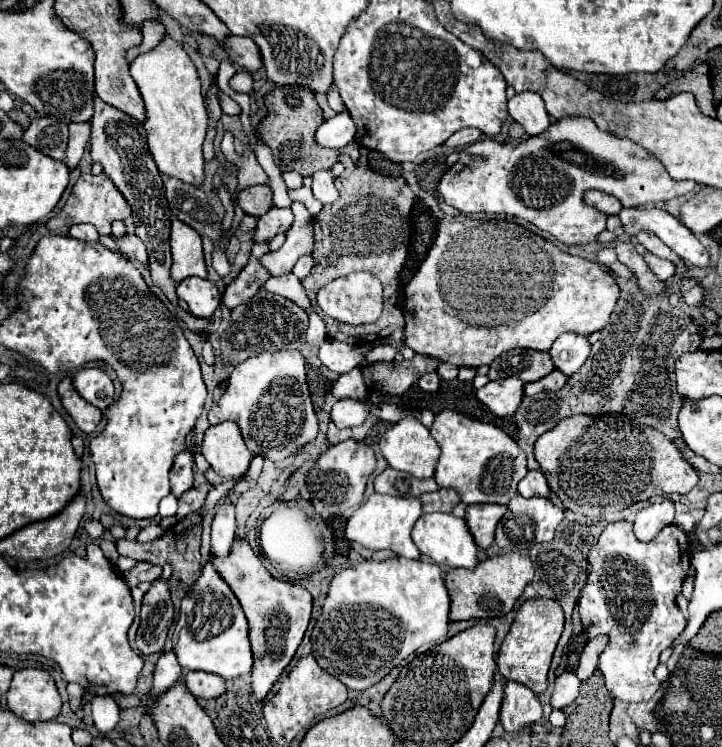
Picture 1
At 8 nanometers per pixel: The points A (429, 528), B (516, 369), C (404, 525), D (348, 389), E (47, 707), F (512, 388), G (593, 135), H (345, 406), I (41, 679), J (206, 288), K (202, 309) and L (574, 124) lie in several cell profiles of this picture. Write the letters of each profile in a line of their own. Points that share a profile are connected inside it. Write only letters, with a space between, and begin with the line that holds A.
A
B
C
D
E I
F
G L
H
J K

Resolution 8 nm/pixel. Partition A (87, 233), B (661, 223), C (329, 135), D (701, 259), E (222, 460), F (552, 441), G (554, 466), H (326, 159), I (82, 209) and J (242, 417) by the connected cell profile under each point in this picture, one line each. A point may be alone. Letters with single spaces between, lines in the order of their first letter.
A
B D
C
E
F G
H
I
J

